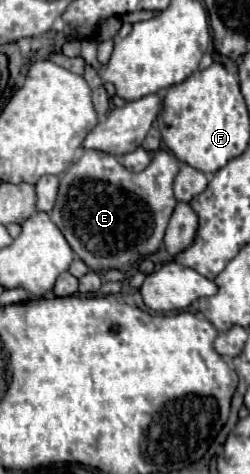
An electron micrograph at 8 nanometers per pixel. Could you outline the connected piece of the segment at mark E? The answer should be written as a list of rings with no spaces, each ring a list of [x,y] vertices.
[[[86,150],[82,158],[62,174],[60,178],[60,192],[58,200],[54,204],[54,210],[50,212],[52,222],[62,230],[64,238],[72,246],[72,250],[86,262],[86,266],[94,272],[106,272],[106,270],[120,270],[128,272],[132,270],[142,258],[152,256],[160,250],[168,220],[174,212],[176,198],[172,194],[172,182],[180,170],[178,158],[168,150],[154,152],[152,164],[142,172],[130,172],[126,170],[116,156]]]

